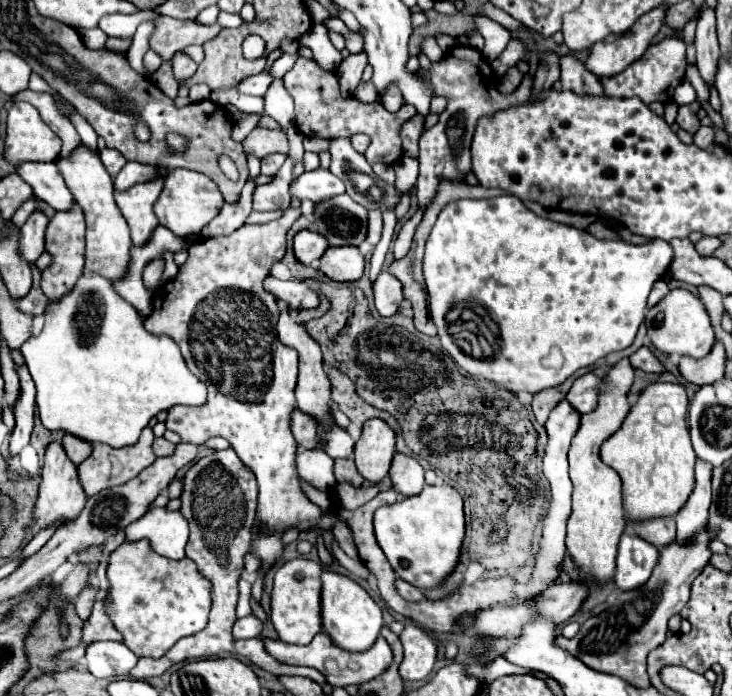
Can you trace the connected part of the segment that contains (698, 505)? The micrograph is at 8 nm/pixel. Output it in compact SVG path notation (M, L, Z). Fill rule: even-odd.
M703 459L695 463L695 487L689 495L685 507L675 515L677 539L691 539L701 527L707 525L707 511L711 503L711 465Z

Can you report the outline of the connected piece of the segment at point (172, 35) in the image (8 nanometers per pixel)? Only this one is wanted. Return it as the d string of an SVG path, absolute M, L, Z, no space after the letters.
M157 17L155 31L149 37L149 45L163 61L169 61L177 51L189 45L203 45L215 39L223 27L221 25L201 25L197 21L179 21L173 17Z

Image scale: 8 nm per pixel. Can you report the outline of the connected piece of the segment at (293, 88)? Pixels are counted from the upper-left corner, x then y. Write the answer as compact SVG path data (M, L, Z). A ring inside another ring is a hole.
M299 57L295 67L285 73L283 77L285 89L291 93L295 101L295 113L297 113L297 129L307 135L307 129L315 137L323 139L335 139L335 137L347 137L351 133L365 133L371 137L371 145L365 153L369 165L373 163L395 163L402 156L402 140L399 137L401 125L417 115L417 109L413 105L403 105L397 113L389 113L381 103L363 105L357 99L343 99L339 95L339 81L335 73L323 71L315 61L309 61L305 57Z

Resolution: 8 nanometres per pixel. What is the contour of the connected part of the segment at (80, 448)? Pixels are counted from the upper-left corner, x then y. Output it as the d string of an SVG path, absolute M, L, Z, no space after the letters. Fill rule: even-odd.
M65 435L61 445L63 445L67 457L69 457L75 465L81 465L81 463L91 455L91 451L93 451L91 445L81 443L81 439L73 439L73 435Z

